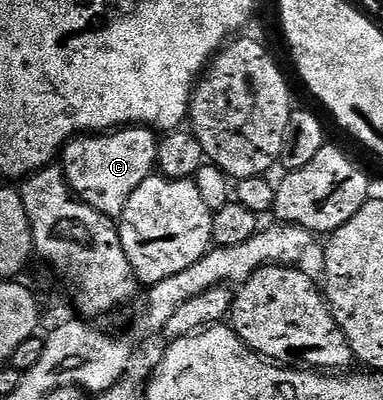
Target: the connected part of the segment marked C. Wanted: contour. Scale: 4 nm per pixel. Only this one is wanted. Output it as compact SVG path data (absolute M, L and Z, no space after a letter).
M127 126L101 134L83 134L69 140L60 153L60 169L67 186L79 200L117 218L122 215L128 198L136 194L136 186L152 175L156 168L159 137L153 128Z

